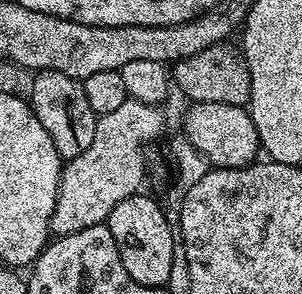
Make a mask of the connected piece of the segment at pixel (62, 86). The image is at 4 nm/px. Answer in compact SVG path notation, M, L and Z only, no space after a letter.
M43 69L36 74L33 86L27 92L27 100L33 106L33 113L43 123L47 135L55 143L59 155L63 159L70 159L83 155L87 147L95 139L97 113L91 111L91 103L87 103L87 91L82 82L75 80L71 75L63 75L63 71Z

